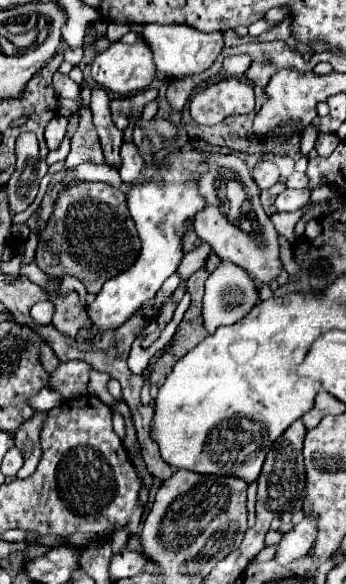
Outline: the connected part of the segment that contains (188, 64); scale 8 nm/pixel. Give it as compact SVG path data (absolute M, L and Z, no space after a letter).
M145 25L143 27L143 39L151 45L153 49L153 59L157 65L157 71L163 71L169 77L183 79L187 75L197 75L207 71L215 57L223 51L223 33L213 31L213 33L203 33L197 31L195 27L187 25Z

